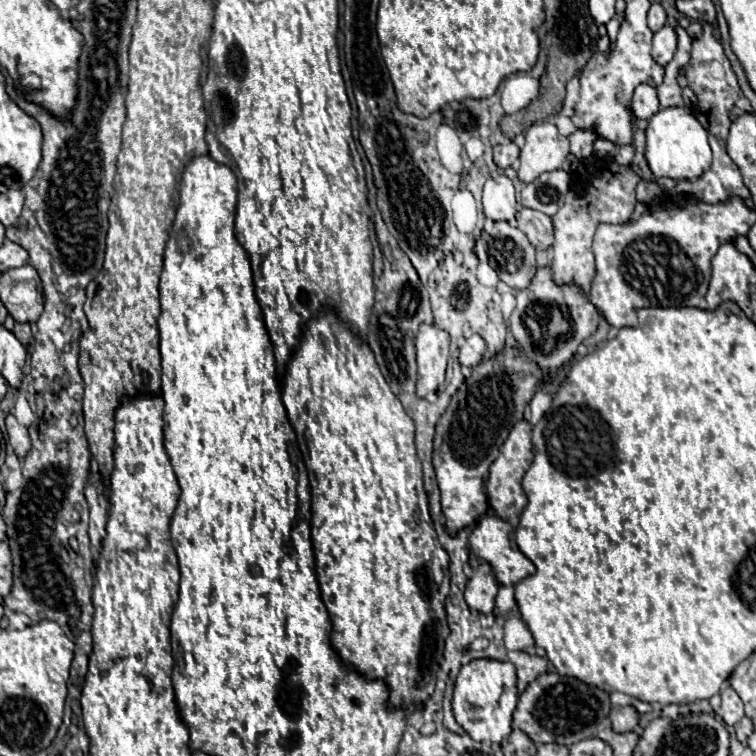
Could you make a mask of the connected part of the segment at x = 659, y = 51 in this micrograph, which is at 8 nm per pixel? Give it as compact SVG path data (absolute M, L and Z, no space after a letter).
M672 24L662 26L662 28L654 34L652 58L654 58L658 64L666 66L666 64L672 60L672 56L674 56L676 40L678 40L678 36L676 36L676 28L674 28Z

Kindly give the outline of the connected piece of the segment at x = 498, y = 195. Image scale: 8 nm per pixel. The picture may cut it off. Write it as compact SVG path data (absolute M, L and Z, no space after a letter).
M498 172L488 178L484 184L484 214L490 220L512 220L516 214L516 198L514 198L514 184L512 180Z

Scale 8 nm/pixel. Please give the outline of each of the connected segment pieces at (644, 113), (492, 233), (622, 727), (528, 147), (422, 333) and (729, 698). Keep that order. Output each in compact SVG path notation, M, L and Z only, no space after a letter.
M640 84L634 90L634 98L632 98L632 112L634 112L634 116L642 118L642 120L648 120L658 110L660 110L660 104L658 104L658 96L656 96L656 88L652 88L648 84Z
M492 222L492 228L484 230L474 244L474 254L484 260L488 258L490 266L498 272L500 280L512 288L528 288L532 276L536 274L536 250L532 248L530 240L518 228L510 226L508 222Z
M614 706L610 710L610 722L616 732L630 732L638 724L640 714L634 706Z
M552 122L532 124L524 134L526 144L520 152L518 168L518 178L522 182L532 182L544 172L562 168L566 156L570 154L570 144Z
M420 324L416 334L416 360L418 360L418 396L426 396L444 382L448 362L450 336L434 324Z
M724 686L720 690L722 696L722 706L720 706L720 716L728 726L734 726L736 722L740 722L744 718L744 704L740 700L740 696L736 694L734 688Z

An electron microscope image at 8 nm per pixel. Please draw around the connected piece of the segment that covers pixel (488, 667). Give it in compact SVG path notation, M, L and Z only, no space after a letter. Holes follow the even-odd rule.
M478 658L462 666L456 682L454 682L454 698L452 710L456 722L470 734L470 738L478 742L502 742L512 732L512 712L518 702L516 692L516 668L514 664L492 660L492 658ZM476 704L472 712L470 706Z

